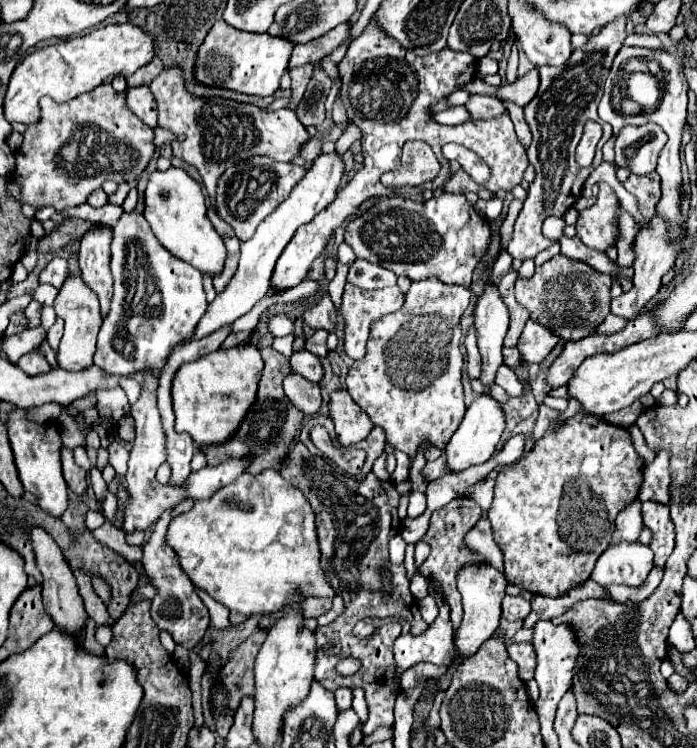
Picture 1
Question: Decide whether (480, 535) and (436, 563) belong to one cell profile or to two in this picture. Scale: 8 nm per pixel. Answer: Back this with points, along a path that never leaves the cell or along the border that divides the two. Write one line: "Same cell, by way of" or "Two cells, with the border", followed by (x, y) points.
Two cells, with the border (481, 516), (476, 526), (466, 535), (465, 544), (473, 552), (484, 558), (485, 561)

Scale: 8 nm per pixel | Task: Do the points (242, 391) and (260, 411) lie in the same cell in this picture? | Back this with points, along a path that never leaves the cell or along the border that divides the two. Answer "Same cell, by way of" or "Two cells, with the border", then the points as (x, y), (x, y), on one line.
Two cells, with the border (243, 421), (243, 416), (246, 416), (251, 404), (255, 403), (255, 392), (258, 390), (259, 380)

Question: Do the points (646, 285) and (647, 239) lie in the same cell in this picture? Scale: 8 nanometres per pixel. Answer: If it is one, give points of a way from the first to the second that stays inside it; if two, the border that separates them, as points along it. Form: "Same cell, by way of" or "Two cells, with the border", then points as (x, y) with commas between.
Same cell, by way of (647, 273)

